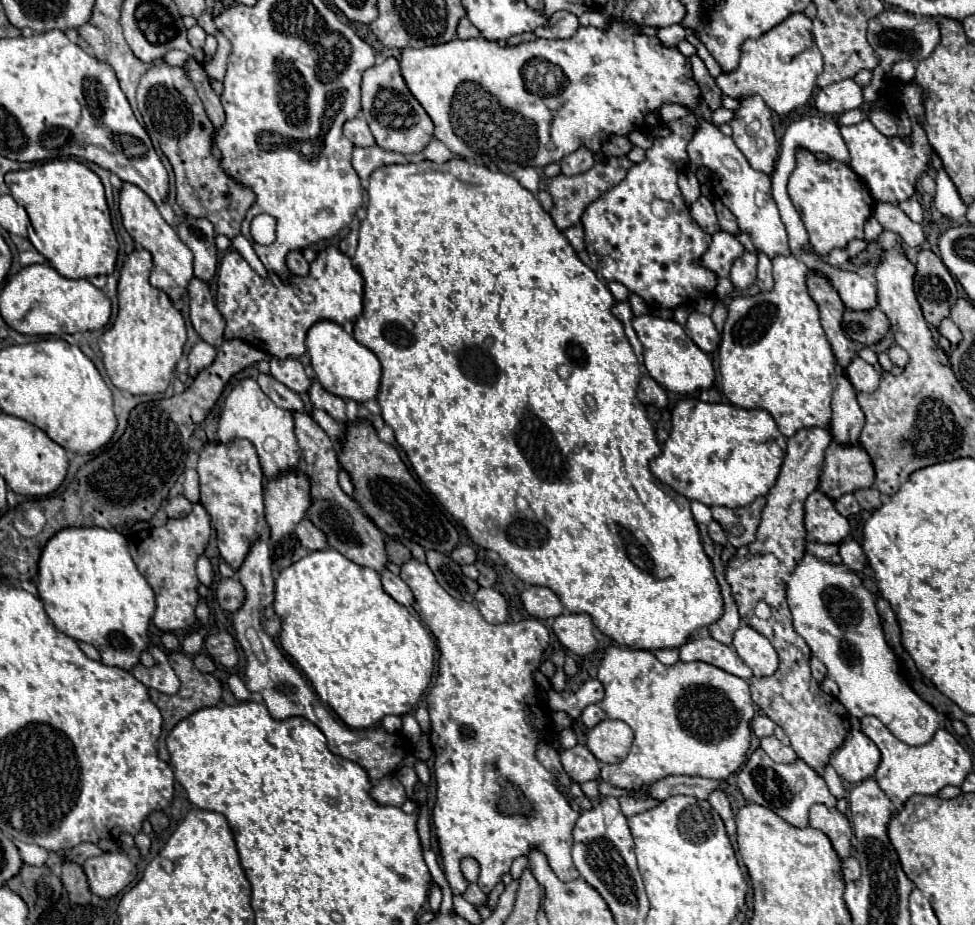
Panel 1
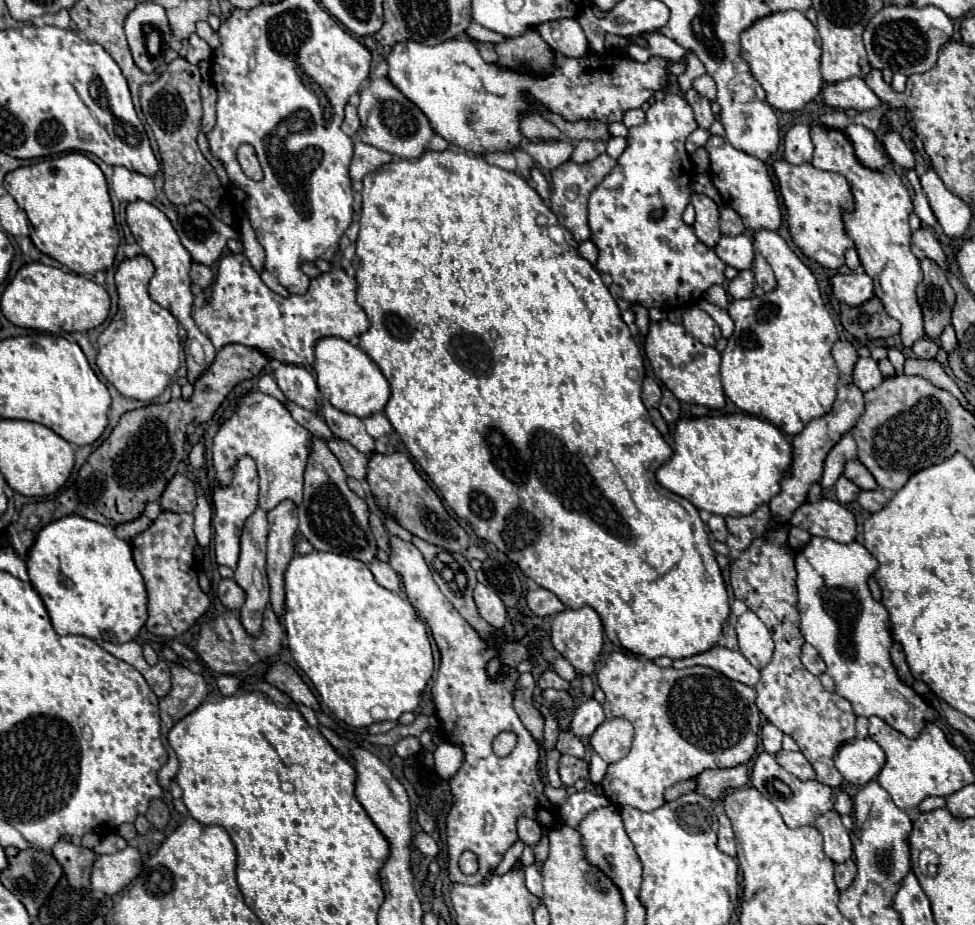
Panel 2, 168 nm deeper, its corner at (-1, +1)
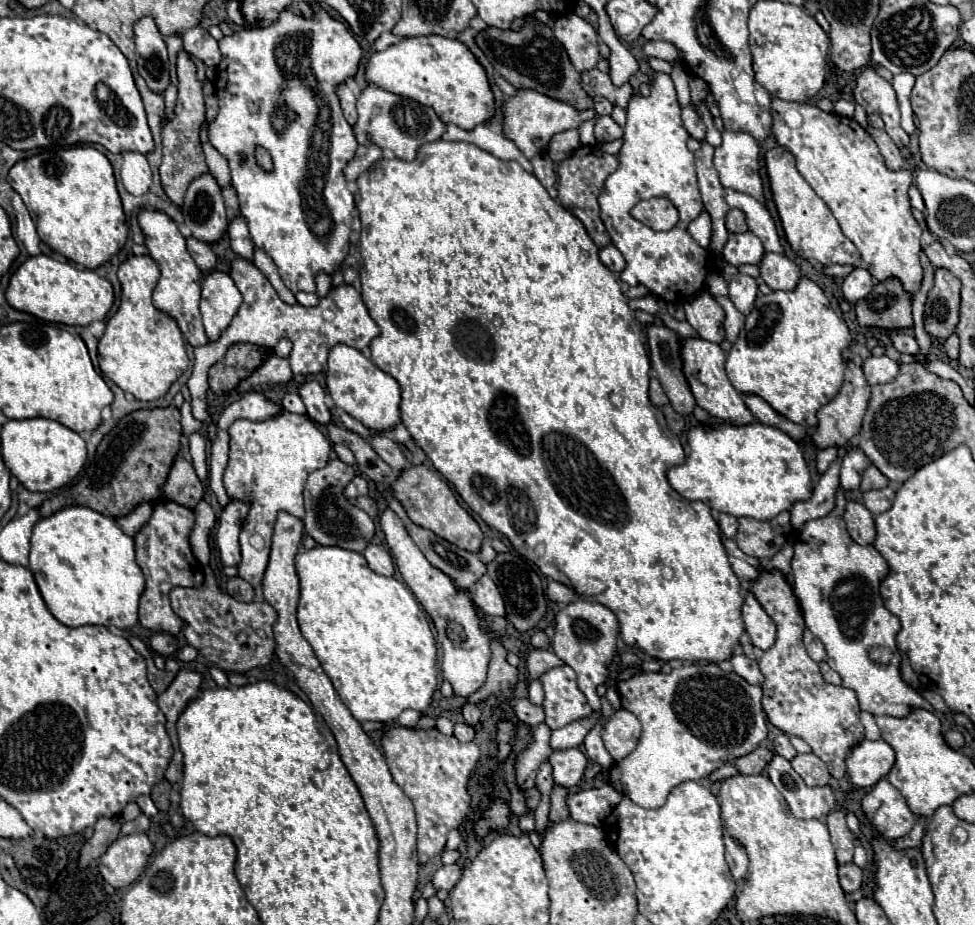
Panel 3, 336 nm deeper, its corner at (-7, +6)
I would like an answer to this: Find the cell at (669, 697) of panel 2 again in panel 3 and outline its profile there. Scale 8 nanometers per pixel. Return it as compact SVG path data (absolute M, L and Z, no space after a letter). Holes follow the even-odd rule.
M621 652L619 658L619 672L625 668L635 668L631 678L617 678L621 706L639 718L643 732L637 748L627 758L615 762L609 768L609 784L623 796L631 798L635 804L643 808L661 808L677 784L705 778L723 764L753 752L765 740L767 716L761 708L761 686L753 686L735 672L725 672L711 662L693 662L663 674L641 670L641 658L635 652Z

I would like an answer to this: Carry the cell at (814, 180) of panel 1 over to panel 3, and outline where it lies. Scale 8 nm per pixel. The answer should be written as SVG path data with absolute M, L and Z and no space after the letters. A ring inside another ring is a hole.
M775 146L765 154L765 164L767 164L771 190L773 190L773 200L777 204L779 218L781 218L781 224L783 224L783 230L791 248L801 258L817 260L823 266L855 264L859 260L855 244L841 232L829 206L815 194L815 190L801 176L801 172L797 172L793 154L785 152L785 148L781 146Z

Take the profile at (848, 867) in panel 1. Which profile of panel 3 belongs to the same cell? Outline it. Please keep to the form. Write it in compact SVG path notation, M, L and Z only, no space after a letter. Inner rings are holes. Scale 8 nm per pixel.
M853 862L841 864L839 866L839 882L841 882L841 888L845 890L845 894L851 894L851 892L859 890L863 884L863 870Z

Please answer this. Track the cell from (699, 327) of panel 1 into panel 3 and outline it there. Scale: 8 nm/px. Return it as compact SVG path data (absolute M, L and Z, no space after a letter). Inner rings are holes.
M701 292L695 298L691 298L685 304L685 314L687 314L687 322L703 340L717 344L725 340L725 330L723 330L725 312L709 292Z

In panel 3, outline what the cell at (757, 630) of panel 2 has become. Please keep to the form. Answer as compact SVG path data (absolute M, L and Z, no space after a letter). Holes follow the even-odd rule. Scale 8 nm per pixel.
M751 592L747 594L743 604L743 622L755 648L765 652L775 644L775 630L777 630L775 622L769 618L769 614L763 610L763 606L755 600Z

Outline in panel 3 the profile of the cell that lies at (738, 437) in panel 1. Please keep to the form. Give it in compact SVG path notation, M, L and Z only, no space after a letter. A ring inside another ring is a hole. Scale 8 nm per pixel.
M721 422L715 426L693 426L687 434L687 444L691 448L683 464L673 466L667 472L669 484L687 500L701 500L717 512L727 512L735 518L749 516L755 520L769 520L783 510L791 510L793 502L807 500L811 496L811 476L805 464L799 444L779 430L777 426L767 426L763 422L751 422L735 426Z

